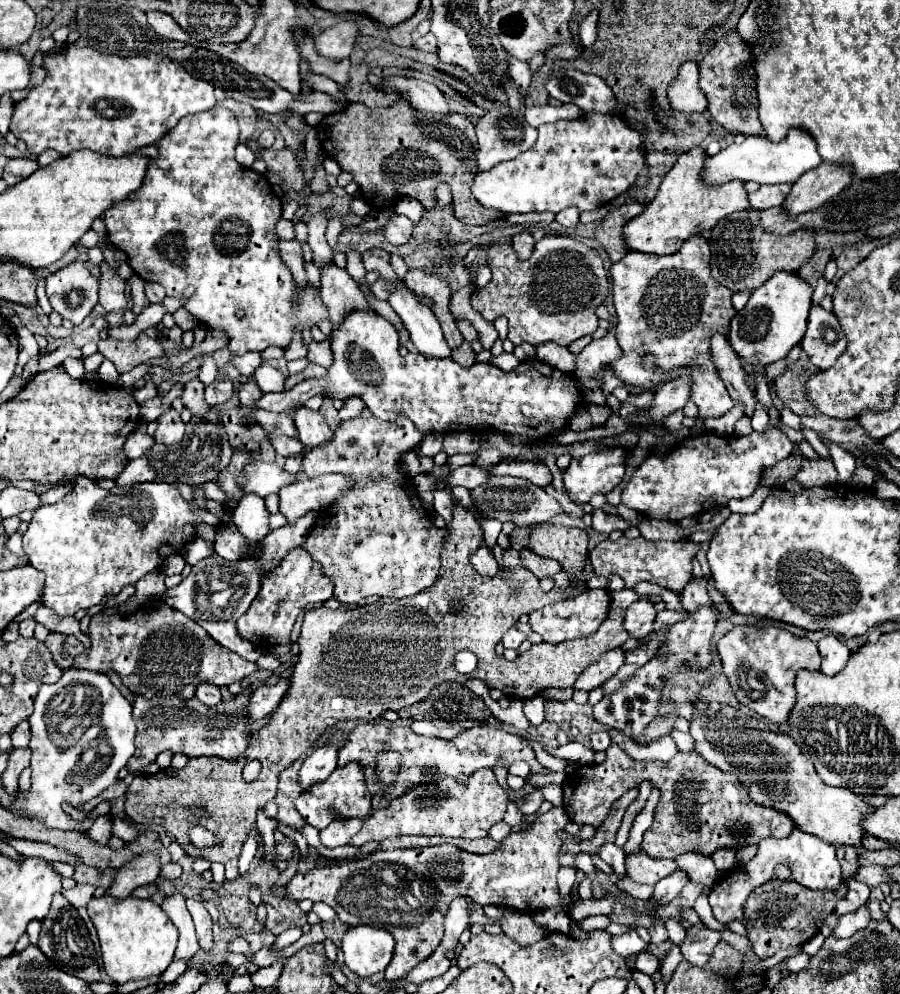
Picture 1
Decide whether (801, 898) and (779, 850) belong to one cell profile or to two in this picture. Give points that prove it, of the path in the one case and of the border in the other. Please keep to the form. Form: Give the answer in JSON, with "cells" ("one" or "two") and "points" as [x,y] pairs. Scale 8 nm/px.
{"cells":"two","points":[[790,880],[798,883],[798,885],[801,885],[806,889],[811,890],[834,890],[837,889],[841,884]]}

